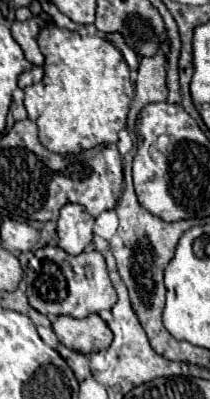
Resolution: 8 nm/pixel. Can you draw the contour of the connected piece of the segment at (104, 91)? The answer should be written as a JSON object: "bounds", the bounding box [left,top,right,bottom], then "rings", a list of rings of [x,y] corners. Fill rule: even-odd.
{"bounds":[24,25,134,153],"rings":[[[46,25],[38,37],[38,47],[46,57],[44,63],[44,79],[38,85],[30,85],[24,89],[24,103],[28,109],[28,117],[38,125],[40,143],[52,153],[80,153],[84,149],[92,149],[104,143],[118,143],[118,131],[126,127],[126,115],[130,101],[134,97],[134,87],[130,83],[130,69],[122,57],[122,53],[102,37],[78,35],[76,31],[60,29],[56,25]]]}

